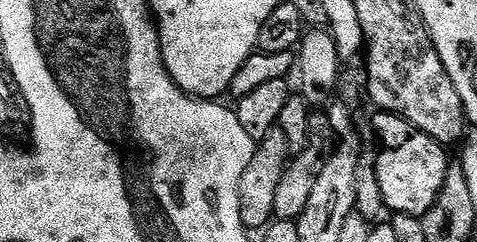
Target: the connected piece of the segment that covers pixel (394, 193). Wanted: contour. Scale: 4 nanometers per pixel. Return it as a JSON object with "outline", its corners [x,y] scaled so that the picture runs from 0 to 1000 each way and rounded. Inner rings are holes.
{"outline":[[[790,459],[786,475],[780,529],[797,574],[797,612],[788,628],[788,702],[805,855],[822,884],[874,901],[889,893],[931,781],[943,674],[943,649],[931,632],[937,628],[933,599],[920,595],[870,529],[857,496],[824,463]]]}

